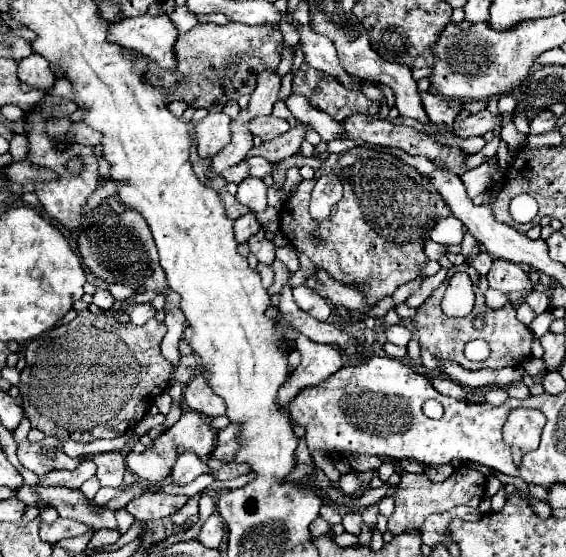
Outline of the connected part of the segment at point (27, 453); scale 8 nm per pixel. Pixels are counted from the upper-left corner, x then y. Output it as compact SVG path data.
M55 436L35 444L29 440L23 440L17 448L17 456L19 456L19 462L25 468L33 470L37 476L51 470L71 470L81 462L79 458L69 458L59 448L59 440Z

